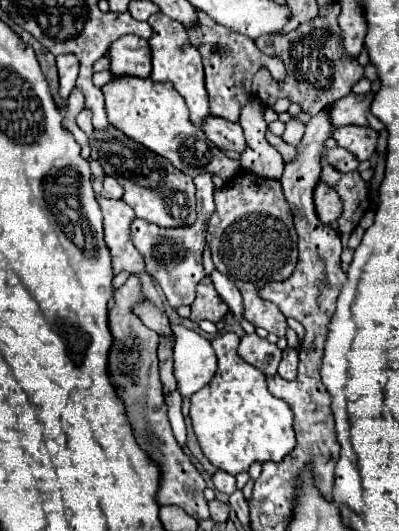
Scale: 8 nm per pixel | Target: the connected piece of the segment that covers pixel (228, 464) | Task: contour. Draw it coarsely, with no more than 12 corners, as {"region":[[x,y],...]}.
{"region":[[212,340],[216,376],[190,398],[204,456],[232,476],[282,462],[292,408]]}

